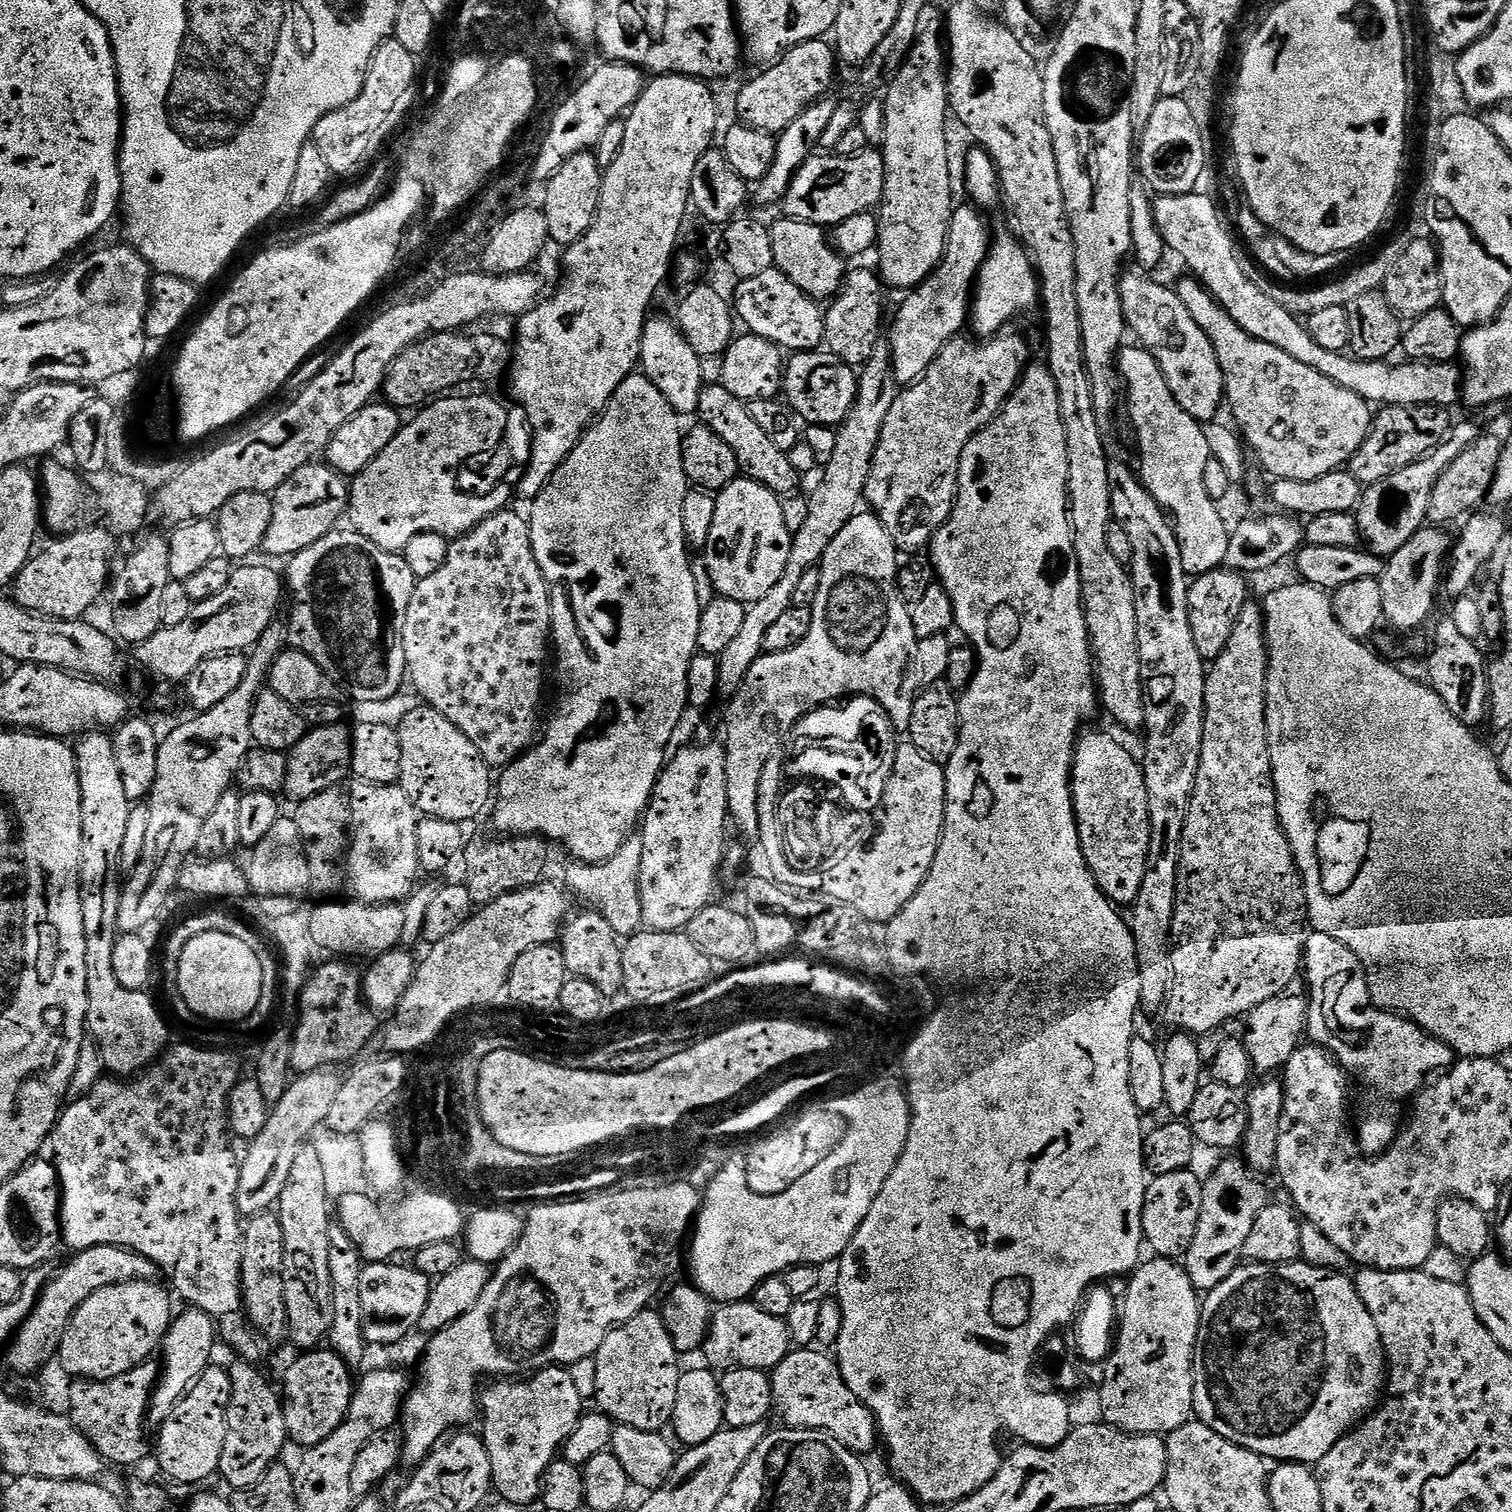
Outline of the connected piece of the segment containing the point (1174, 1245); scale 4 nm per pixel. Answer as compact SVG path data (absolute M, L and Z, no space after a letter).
M1185 1170L1174 1174L1152 1176L1150 1183L1144 1189L1144 1209L1142 1210L1142 1226L1147 1247L1153 1248L1160 1258L1180 1258L1187 1252L1190 1242L1194 1242L1194 1230L1198 1230L1198 1218L1202 1214L1202 1190L1204 1185L1201 1177L1195 1176L1195 1171Z

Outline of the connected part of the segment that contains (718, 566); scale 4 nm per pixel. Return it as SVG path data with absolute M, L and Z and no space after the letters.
M733 480L716 496L714 526L710 526L708 547L702 552L715 591L745 606L766 598L786 570L792 537L783 518L781 497L753 480Z

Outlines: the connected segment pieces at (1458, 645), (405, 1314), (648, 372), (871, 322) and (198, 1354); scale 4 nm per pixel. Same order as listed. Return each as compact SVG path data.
M1451 618L1444 621L1436 628L1436 649L1428 656L1427 683L1446 702L1450 714L1458 718L1467 728L1479 729L1479 724L1489 719L1488 710L1488 664L1480 653L1481 645L1475 640L1466 638L1458 630Z
M398 1262L365 1263L360 1285L364 1311L364 1339L372 1344L396 1344L404 1340L419 1325L426 1310L428 1295L432 1293L430 1277L414 1266L403 1268Z
M649 319L644 326L644 333L640 339L639 367L648 381L670 402L670 406L681 417L698 413L700 390L705 387L703 376L700 373L702 358L686 342L686 338L680 332L680 325L675 319L668 320Z
M856 270L845 277L845 283L835 300L825 311L825 343L833 356L855 368L863 367L877 351L882 320L882 282L875 271Z
M189 1307L173 1319L168 1327L168 1333L162 1341L162 1353L164 1352L164 1368L159 1369L158 1383L150 1397L150 1411L146 1420L149 1425L159 1426L164 1419L174 1410L174 1406L184 1397L189 1387L196 1383L198 1377L213 1363L212 1347L218 1344L218 1328L212 1317L199 1312L196 1308Z

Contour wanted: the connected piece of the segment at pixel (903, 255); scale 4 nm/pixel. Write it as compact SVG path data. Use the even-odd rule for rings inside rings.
M925 31L912 46L912 51L908 54L908 59L900 67L899 72L892 79L891 84L886 89L886 95L883 97L884 113L886 114L886 134L882 145L882 155L884 158L884 198L878 208L878 253L880 252L879 275L883 283L889 288L904 288L903 290L915 290L940 267L940 262L944 258L944 248L948 244L948 231L952 229L952 213L954 203L952 204L952 172L948 169L948 132L944 129L944 115L947 117L950 112L948 103L948 70L946 63L946 44L943 39L940 40L934 33Z

